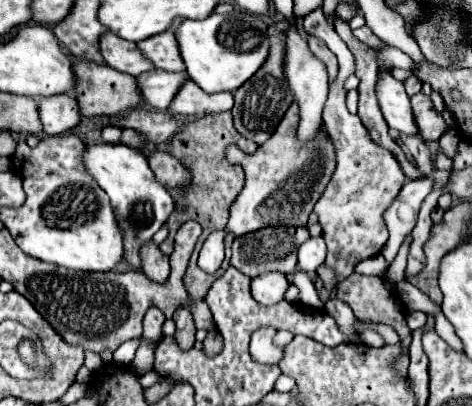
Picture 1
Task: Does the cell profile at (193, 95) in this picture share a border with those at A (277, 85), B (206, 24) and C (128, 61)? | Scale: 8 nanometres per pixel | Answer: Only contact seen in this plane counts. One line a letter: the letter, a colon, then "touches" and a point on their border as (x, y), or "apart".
A: touches (233, 100)
B: touches (204, 90)
C: apart

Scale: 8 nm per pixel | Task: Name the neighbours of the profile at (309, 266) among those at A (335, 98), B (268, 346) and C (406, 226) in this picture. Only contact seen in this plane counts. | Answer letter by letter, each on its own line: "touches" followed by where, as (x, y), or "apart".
A: touches (326, 248)
B: apart
C: apart

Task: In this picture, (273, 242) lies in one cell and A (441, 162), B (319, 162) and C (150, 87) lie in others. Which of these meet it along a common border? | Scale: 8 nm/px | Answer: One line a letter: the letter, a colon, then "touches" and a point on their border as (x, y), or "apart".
A: apart
B: touches (270, 226)
C: apart

